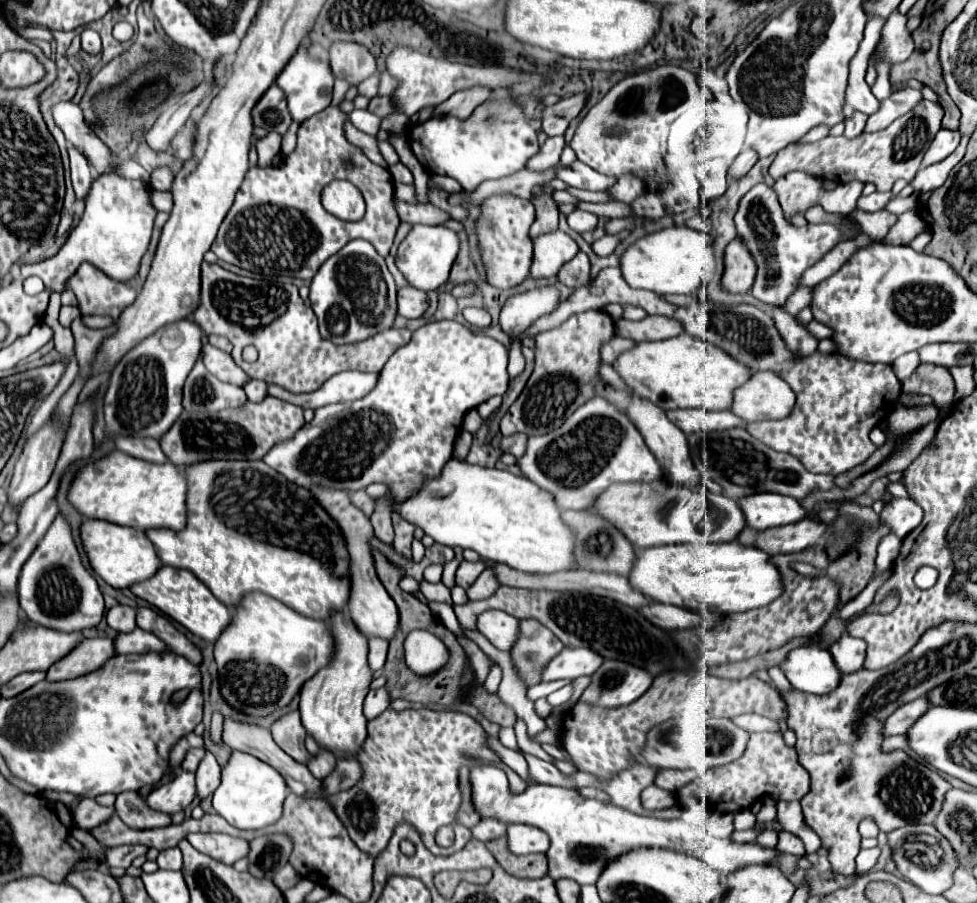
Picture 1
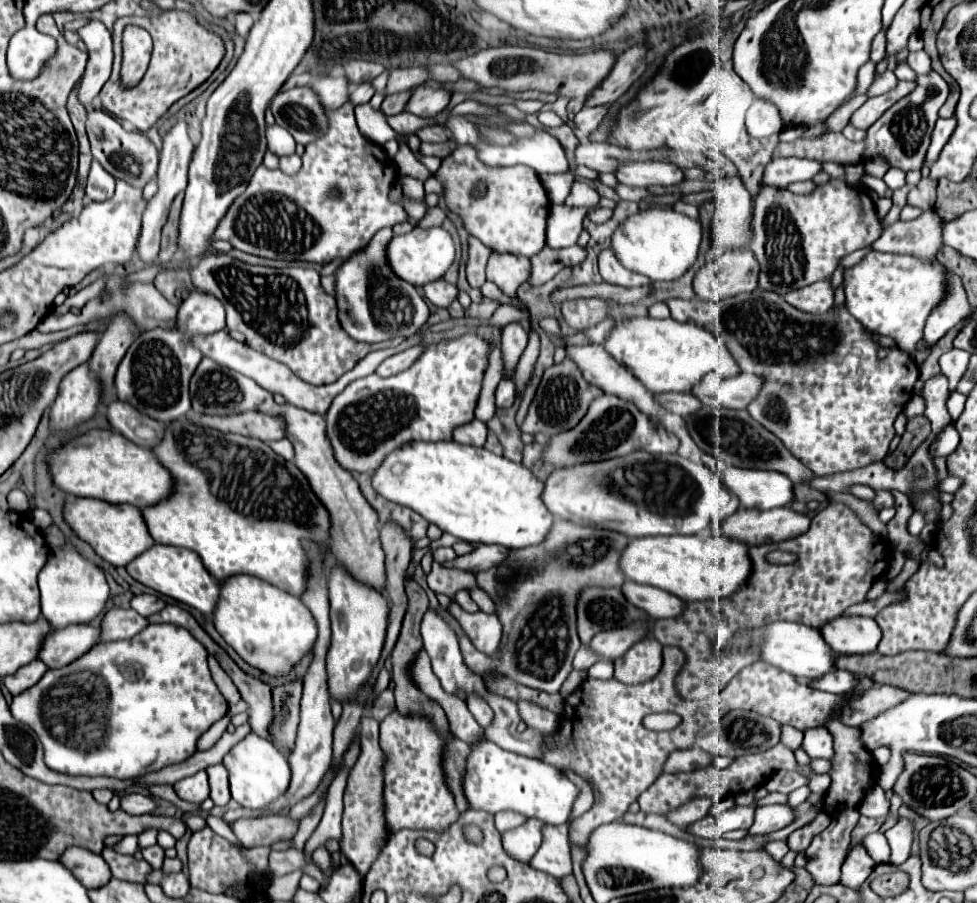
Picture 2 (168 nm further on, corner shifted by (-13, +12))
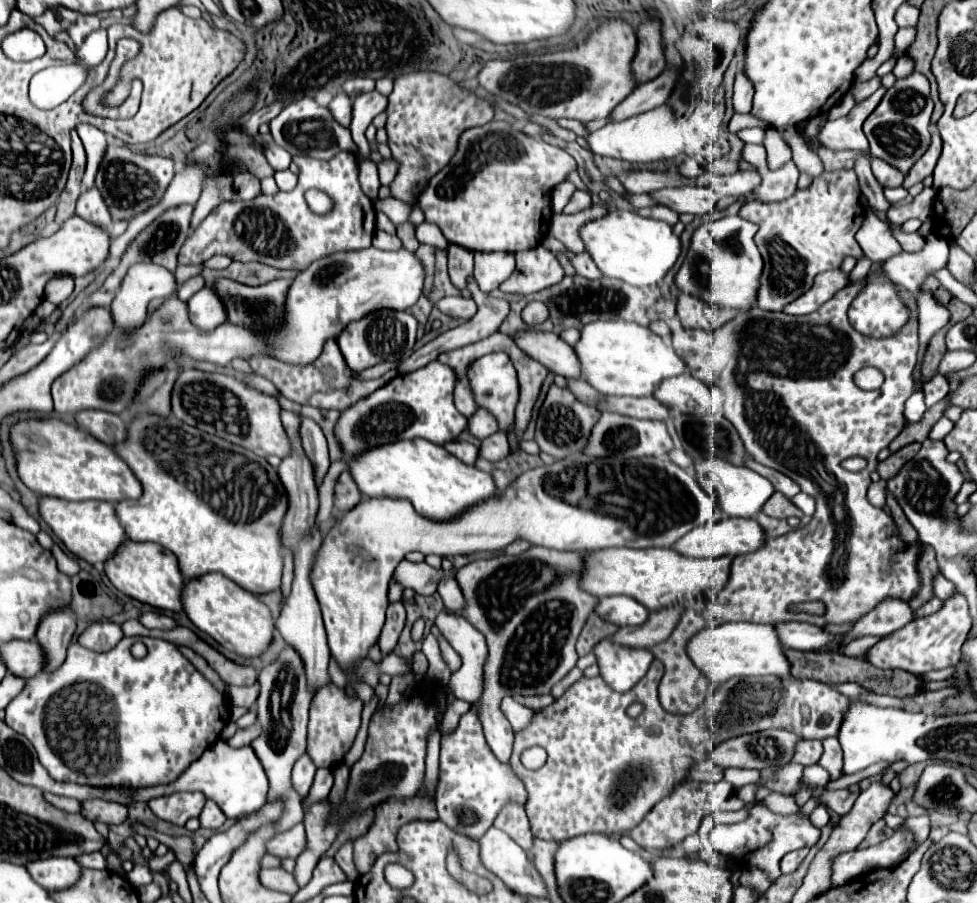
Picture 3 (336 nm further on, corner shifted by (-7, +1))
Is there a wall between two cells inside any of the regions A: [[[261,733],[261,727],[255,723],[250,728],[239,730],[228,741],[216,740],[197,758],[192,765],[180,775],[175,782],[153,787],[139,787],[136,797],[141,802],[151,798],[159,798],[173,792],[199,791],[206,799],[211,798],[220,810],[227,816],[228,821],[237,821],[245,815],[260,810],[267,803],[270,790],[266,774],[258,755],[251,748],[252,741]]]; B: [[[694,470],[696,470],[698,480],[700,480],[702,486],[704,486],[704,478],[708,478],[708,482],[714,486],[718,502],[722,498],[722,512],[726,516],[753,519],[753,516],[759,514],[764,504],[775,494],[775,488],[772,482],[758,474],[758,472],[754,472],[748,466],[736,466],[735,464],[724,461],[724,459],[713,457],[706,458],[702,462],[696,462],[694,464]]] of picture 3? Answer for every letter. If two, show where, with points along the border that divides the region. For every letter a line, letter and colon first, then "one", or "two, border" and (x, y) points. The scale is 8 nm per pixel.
A: two, border (227, 742), (228, 745), (235, 748), (250, 745)
B: one

